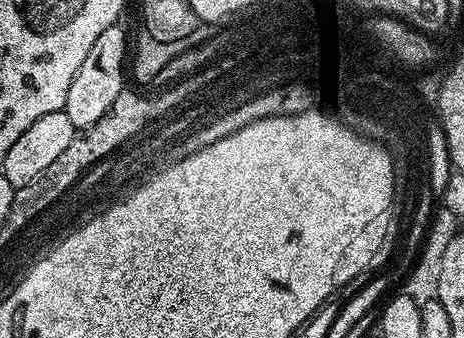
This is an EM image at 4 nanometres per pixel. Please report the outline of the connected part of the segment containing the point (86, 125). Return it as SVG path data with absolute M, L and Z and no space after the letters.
M120 23L112 24L91 46L83 66L79 66L79 74L75 74L75 82L71 82L71 90L67 90L67 102L64 112L71 118L74 129L87 130L103 118L103 114L113 111L115 98L123 94L121 88L127 80L127 54L125 58L125 32Z

